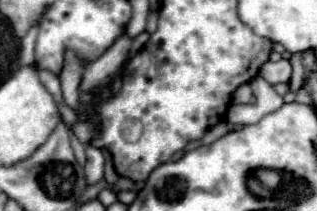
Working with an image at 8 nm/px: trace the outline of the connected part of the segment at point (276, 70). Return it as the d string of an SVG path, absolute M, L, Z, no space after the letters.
M283 57L281 61L277 61L277 63L267 61L267 63L261 67L259 75L261 75L267 83L271 83L271 85L275 85L275 83L289 83L291 65L289 65L289 61L287 61L285 57Z

